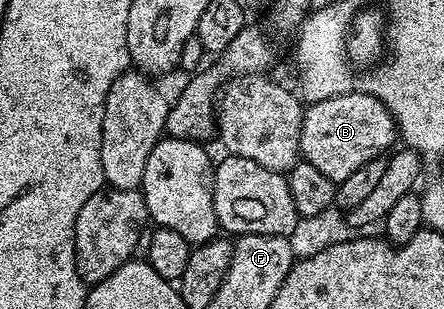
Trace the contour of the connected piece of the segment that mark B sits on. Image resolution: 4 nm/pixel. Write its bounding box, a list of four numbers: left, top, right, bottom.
[302,94,397,184]

